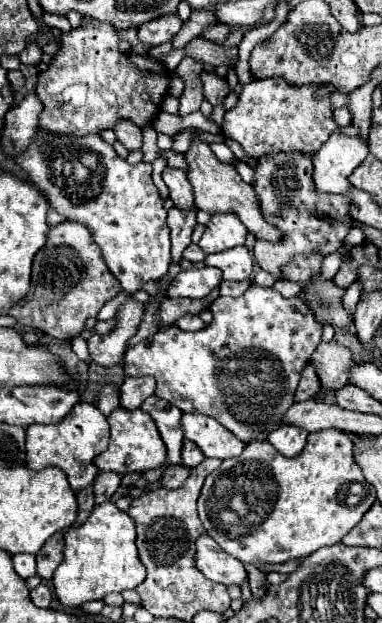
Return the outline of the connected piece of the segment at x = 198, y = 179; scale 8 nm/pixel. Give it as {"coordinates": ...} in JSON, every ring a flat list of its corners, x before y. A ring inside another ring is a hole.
{"coordinates":[[194,134,192,148,184,156,186,156,186,162,190,166,188,180,194,186,194,202,196,202,198,210,204,210,208,214,226,214,226,212,232,212,232,214,236,214,242,220,242,224,248,228,248,232,256,240,268,240,268,242,282,240,282,232,274,224,270,224,270,222,264,220,262,210,260,210,260,202,258,202,258,196,256,196,254,188,240,178,240,174,236,172,234,166,222,164,214,156,214,152,210,150,210,146,198,138,198,134]]}

